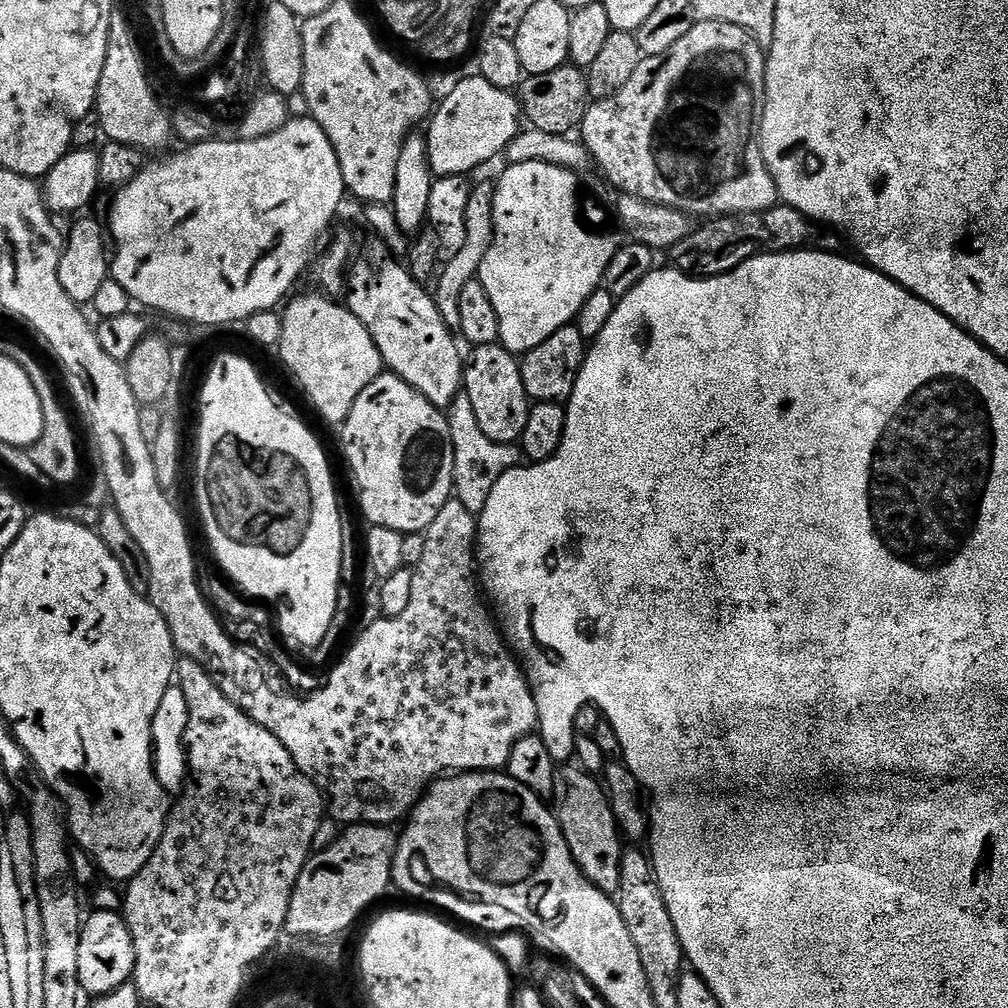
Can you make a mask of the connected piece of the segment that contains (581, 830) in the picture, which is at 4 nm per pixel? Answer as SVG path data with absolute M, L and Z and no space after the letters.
M576 766L566 769L565 772L563 769L556 778L554 800L560 803L560 808L558 807L560 829L581 874L594 887L615 894L619 890L622 845L620 846L618 825L612 808L608 805L608 797L601 781L595 775L587 774Z

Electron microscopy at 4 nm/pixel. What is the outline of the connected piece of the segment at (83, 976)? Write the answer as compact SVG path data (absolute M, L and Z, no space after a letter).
M93 911L93 916L83 921L78 942L78 978L80 987L89 997L105 996L118 986L129 983L134 968L132 935L120 912Z

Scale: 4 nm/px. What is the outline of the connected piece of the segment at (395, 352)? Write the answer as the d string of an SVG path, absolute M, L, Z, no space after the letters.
M381 240L369 241L364 253L359 253L351 265L346 280L346 307L370 330L370 338L374 338L387 371L401 376L434 407L447 409L454 397L461 395L464 383L466 364L456 345L457 337L442 322L433 293L409 274Z

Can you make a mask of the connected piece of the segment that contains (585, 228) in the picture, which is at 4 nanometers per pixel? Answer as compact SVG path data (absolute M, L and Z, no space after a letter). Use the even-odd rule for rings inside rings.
M542 161L508 164L495 185L494 242L482 258L478 279L498 318L498 342L513 354L523 354L542 346L550 334L569 327L582 310L586 298L604 283L610 258L626 243L625 229L617 216L613 197L604 193L605 185L599 179L591 180L579 171ZM596 228L608 228L612 236L599 236Z

